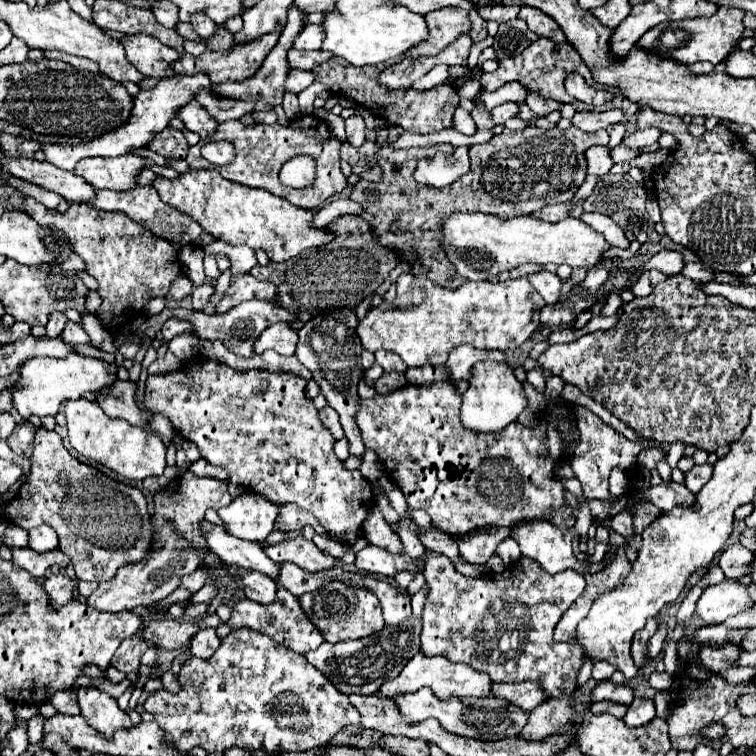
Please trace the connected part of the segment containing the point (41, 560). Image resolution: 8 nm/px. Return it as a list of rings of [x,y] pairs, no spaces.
[[[23,547],[23,549],[13,549],[13,561],[15,565],[19,565],[21,569],[29,571],[33,577],[43,577],[45,571],[53,565],[57,567],[69,567],[71,565],[71,559],[61,553],[59,549],[55,551],[47,551],[47,553],[35,553],[33,549],[29,547]]]

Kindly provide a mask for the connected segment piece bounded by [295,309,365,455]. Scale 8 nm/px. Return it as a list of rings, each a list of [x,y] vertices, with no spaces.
[[[333,309],[323,315],[317,315],[305,323],[303,329],[299,329],[299,345],[297,345],[297,359],[313,373],[313,379],[319,383],[321,393],[325,395],[327,403],[339,413],[341,425],[345,431],[345,439],[349,441],[349,453],[351,455],[363,455],[365,445],[359,433],[359,427],[353,421],[353,413],[357,407],[357,383],[361,373],[361,345],[359,337],[355,333],[357,329],[357,315],[355,309]]]

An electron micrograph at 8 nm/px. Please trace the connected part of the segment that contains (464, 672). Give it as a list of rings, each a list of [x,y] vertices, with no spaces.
[[[419,653],[417,657],[413,657],[403,673],[393,679],[393,681],[387,681],[387,685],[383,685],[381,689],[381,695],[385,697],[395,697],[399,693],[415,693],[419,691],[421,687],[429,687],[433,689],[435,695],[439,695],[441,699],[447,699],[451,695],[457,695],[457,697],[491,697],[491,689],[493,689],[493,681],[487,673],[483,671],[477,671],[473,667],[469,667],[467,663],[453,663],[449,661],[447,657],[443,655],[437,655],[437,657],[425,657],[423,653]]]

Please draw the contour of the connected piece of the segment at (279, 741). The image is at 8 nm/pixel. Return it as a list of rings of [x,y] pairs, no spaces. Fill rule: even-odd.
[[[239,629],[239,631],[231,631],[219,645],[219,649],[215,651],[215,655],[207,661],[199,661],[197,657],[187,661],[187,665],[181,667],[179,673],[179,683],[181,683],[181,691],[179,693],[169,693],[165,689],[155,691],[145,703],[143,709],[149,711],[155,721],[159,723],[159,727],[163,731],[167,731],[171,735],[171,741],[175,745],[177,751],[191,751],[193,747],[203,747],[205,751],[213,753],[213,751],[225,751],[229,747],[241,747],[241,749],[261,749],[263,751],[309,751],[321,745],[329,745],[329,741],[333,739],[333,735],[337,731],[341,731],[347,725],[359,725],[359,711],[349,703],[349,697],[343,695],[339,689],[335,689],[335,685],[329,683],[327,677],[323,677],[323,673],[319,673],[319,669],[315,669],[303,655],[291,653],[291,649],[283,649],[281,645],[275,645],[275,641],[267,641],[267,637],[263,637],[261,633],[247,633],[247,629]]]

